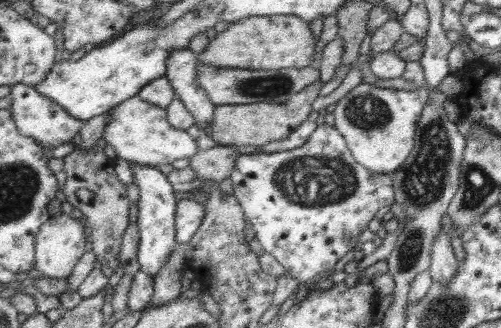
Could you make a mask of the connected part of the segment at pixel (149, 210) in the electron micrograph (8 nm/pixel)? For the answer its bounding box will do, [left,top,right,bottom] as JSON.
[130,162,178,277]

